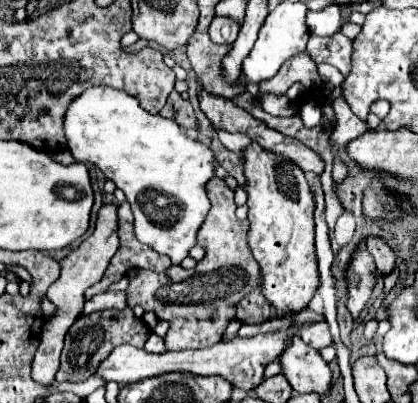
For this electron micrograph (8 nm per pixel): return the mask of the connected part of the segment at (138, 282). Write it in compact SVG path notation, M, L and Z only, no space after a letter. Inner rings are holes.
M214 176L206 184L206 194L212 208L196 236L196 244L206 250L206 256L192 270L170 266L160 274L140 270L134 276L132 270L128 272L128 306L142 306L144 310L156 312L158 318L170 322L170 328L163 338L166 351L206 348L216 344L222 340L228 322L236 316L236 304L252 290L262 288L260 266L246 248L246 220L236 218L234 192L222 178Z

